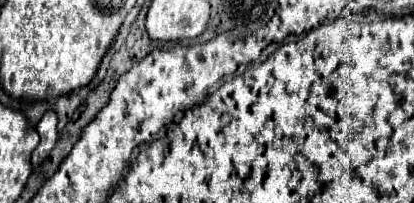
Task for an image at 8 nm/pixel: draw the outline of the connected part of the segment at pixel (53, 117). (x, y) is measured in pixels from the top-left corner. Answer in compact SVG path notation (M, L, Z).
M46 111L42 121L36 125L36 131L40 135L40 145L34 149L32 153L32 163L40 163L48 157L48 153L54 149L56 145L56 139L58 139L58 131L56 131L56 125L58 125L58 115L54 111Z

